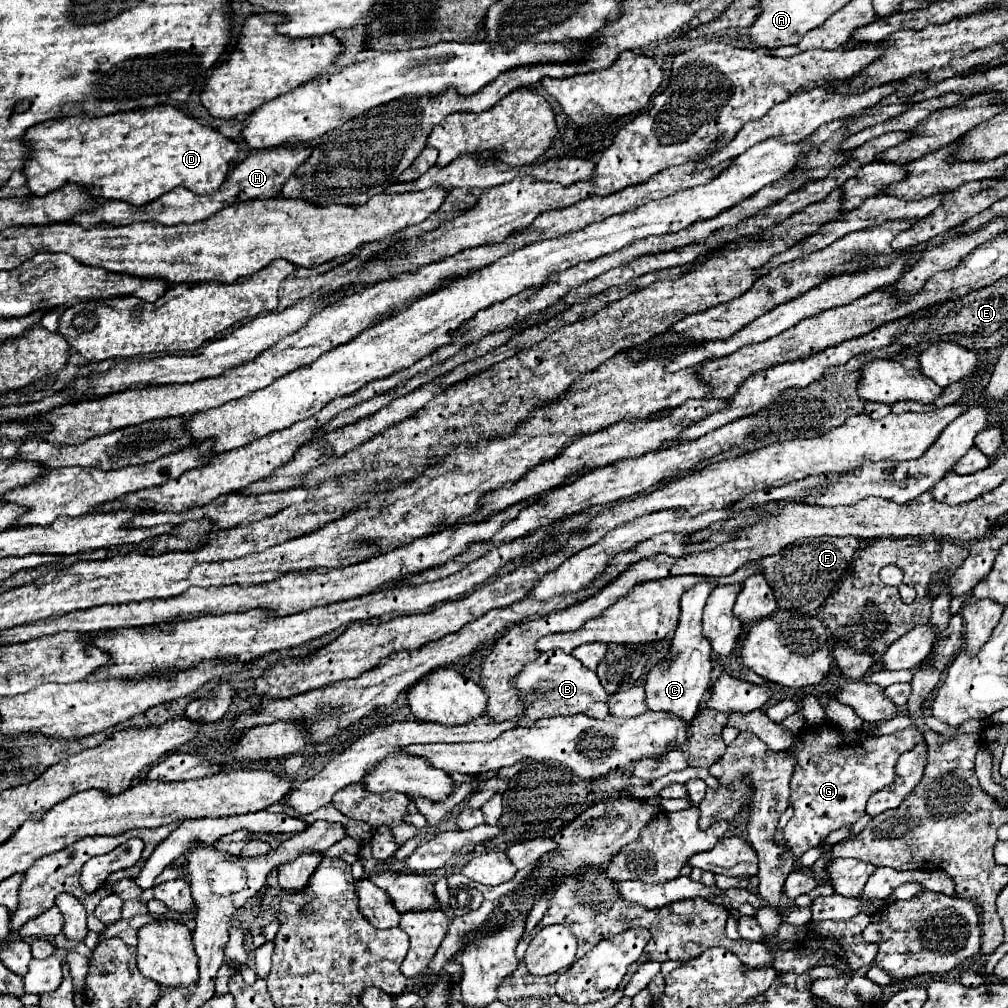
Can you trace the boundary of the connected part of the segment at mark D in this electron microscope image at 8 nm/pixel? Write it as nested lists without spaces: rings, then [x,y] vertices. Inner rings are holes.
[[[156,105],[152,109],[120,111],[102,117],[58,115],[28,129],[26,143],[32,145],[32,157],[24,165],[28,187],[34,195],[46,195],[66,183],[90,187],[94,197],[118,199],[132,205],[144,205],[156,197],[184,187],[198,195],[216,193],[230,163],[238,157],[238,143],[226,139],[220,131],[198,123],[174,105]]]

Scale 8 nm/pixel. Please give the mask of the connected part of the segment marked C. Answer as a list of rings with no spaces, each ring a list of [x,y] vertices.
[[[698,583],[692,589],[688,589],[688,593],[684,593],[680,601],[680,609],[682,609],[680,625],[668,647],[668,655],[660,663],[656,663],[646,675],[644,687],[648,689],[650,711],[672,711],[684,717],[684,721],[694,719],[694,713],[698,711],[698,705],[706,695],[712,679],[712,649],[706,637],[702,635],[702,609],[714,587],[716,585],[712,583]]]

